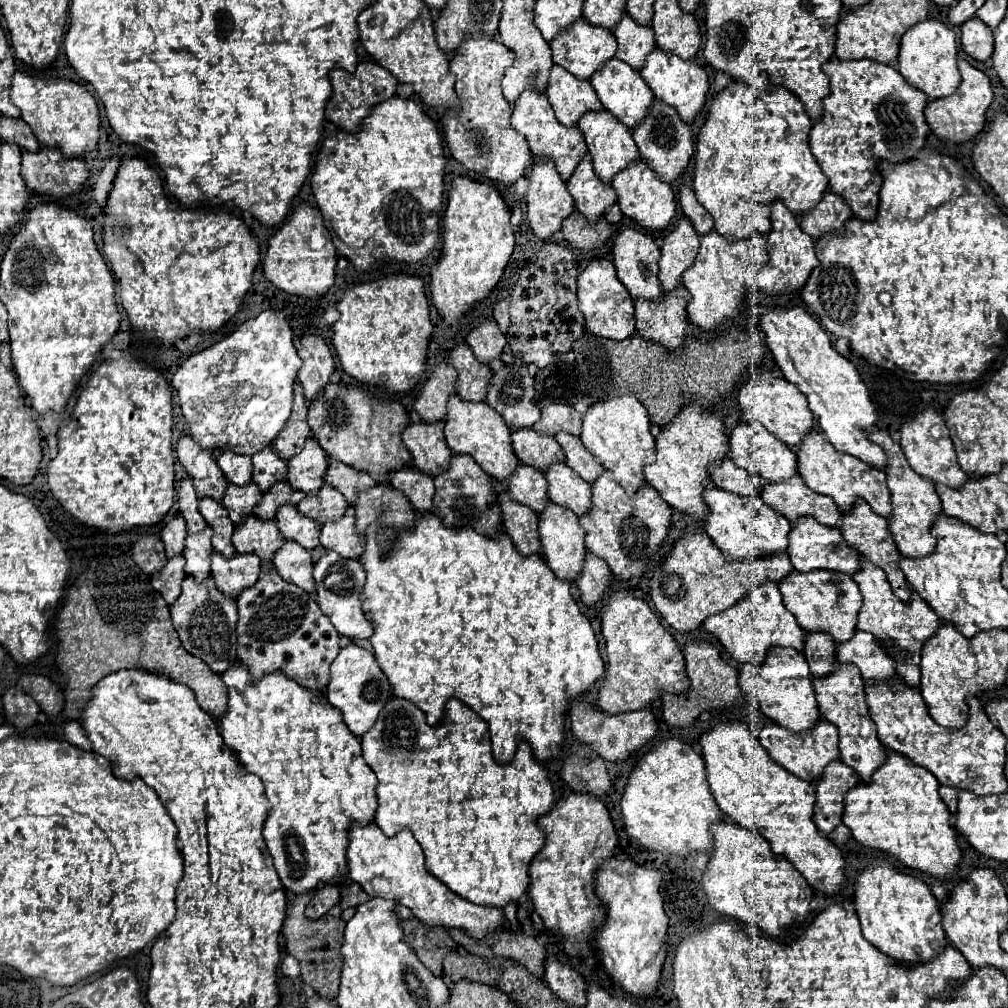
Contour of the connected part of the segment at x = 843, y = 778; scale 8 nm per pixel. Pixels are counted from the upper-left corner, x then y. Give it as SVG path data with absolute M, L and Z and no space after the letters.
M842 759L830 761L822 771L822 777L816 783L816 809L814 823L822 833L830 833L836 825L842 823L844 813L844 793L854 787L858 777Z

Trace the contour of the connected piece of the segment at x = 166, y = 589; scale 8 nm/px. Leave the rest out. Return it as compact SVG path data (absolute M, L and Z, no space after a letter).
M174 555L166 561L166 565L152 575L152 587L164 597L170 605L180 595L180 585L184 579L184 555Z

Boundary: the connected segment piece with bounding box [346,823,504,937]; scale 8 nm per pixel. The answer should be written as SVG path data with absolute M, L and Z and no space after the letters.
M352 823L348 829L348 841L350 841L346 851L348 877L360 883L370 897L398 899L402 905L410 907L414 911L414 917L418 917L428 927L430 925L442 925L446 929L460 927L466 929L472 937L484 937L488 931L498 929L502 925L504 921L502 909L476 905L470 903L468 899L458 897L426 869L424 851L410 833L410 829L402 829L398 835L386 837L376 823L366 825Z

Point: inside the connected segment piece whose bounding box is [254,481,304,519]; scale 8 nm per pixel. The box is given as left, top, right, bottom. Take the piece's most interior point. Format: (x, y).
(280, 493)

